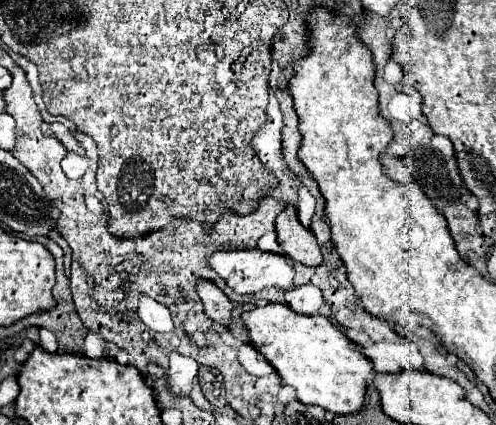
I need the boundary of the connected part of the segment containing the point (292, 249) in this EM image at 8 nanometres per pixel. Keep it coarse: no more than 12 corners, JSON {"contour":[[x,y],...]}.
{"contour":[[288,206],[276,218],[278,244],[286,256],[320,266],[322,252]]}

